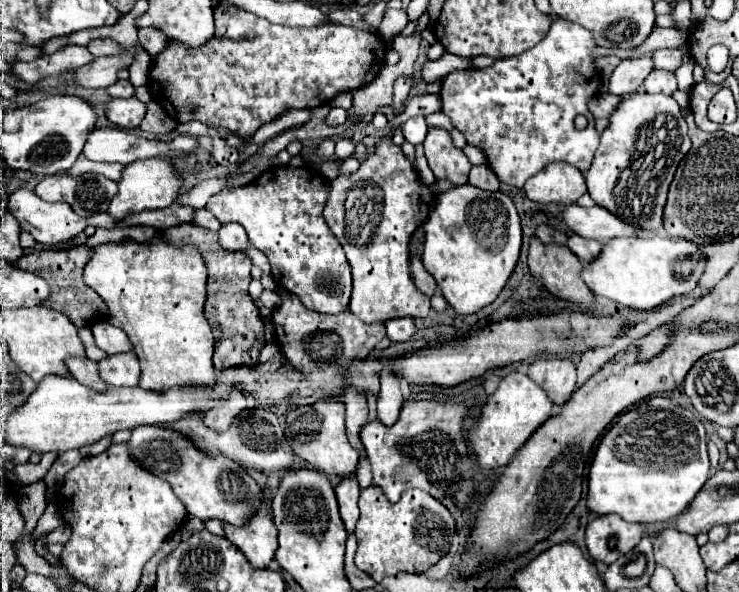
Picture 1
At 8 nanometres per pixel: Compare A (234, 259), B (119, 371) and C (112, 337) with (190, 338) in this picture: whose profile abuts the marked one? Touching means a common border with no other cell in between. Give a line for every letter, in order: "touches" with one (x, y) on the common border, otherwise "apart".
A: touches (205, 292)
B: touches (140, 365)
C: touches (123, 330)

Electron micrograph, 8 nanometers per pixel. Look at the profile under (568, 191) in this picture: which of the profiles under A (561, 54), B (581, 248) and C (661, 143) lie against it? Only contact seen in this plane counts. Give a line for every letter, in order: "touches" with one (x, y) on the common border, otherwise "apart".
A: touches (551, 163)
B: apart
C: touches (585, 182)

